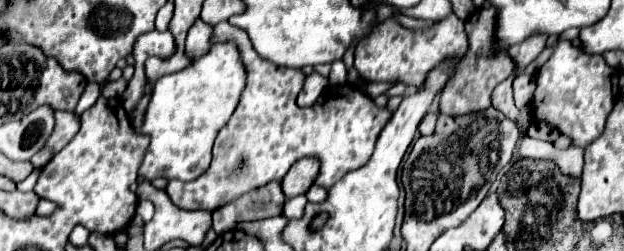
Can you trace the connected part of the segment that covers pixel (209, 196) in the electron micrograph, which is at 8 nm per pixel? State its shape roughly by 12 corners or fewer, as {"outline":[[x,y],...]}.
{"outline":[[221,22],[249,66],[237,110],[179,208],[213,210],[319,160],[329,189],[371,158],[391,112],[349,84],[311,108],[277,68]]}

